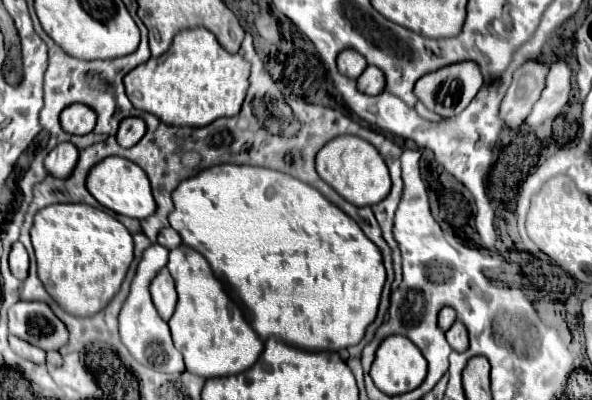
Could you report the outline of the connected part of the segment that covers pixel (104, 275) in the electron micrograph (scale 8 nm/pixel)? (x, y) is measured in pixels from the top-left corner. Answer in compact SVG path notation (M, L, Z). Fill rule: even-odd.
M51 204L35 214L31 242L39 280L51 298L73 316L93 316L117 294L133 260L133 238L111 214L89 204Z

